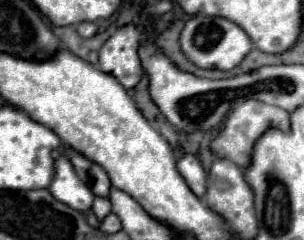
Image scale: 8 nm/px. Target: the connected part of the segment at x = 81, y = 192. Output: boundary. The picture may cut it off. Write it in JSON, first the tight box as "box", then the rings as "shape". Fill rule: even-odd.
{"box":[48,156,94,214],"shape":[[[60,156],[56,160],[56,176],[48,188],[56,200],[68,204],[70,208],[80,210],[82,214],[92,208],[94,194],[90,188],[76,176],[70,160],[66,156]]]}

